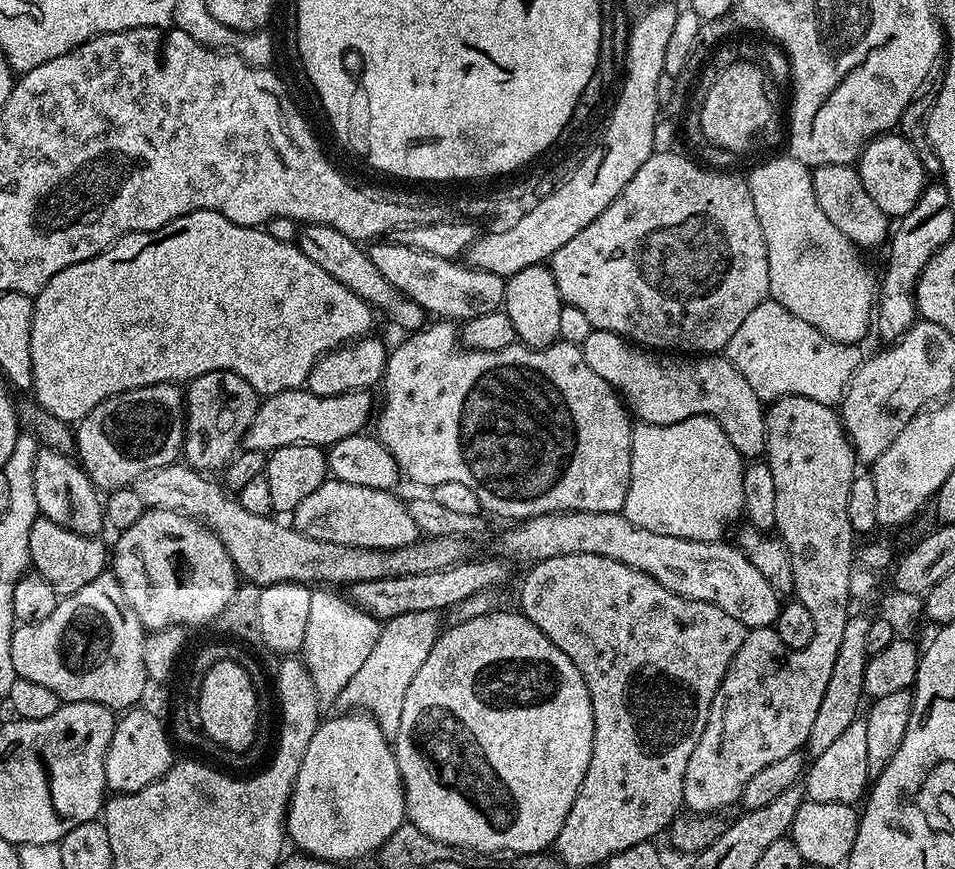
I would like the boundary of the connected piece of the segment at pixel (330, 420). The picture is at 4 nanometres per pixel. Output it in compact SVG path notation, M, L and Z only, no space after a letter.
M302 387L265 396L254 414L250 430L244 435L243 447L249 452L265 454L291 444L316 444L327 449L334 442L342 442L342 438L361 435L367 424L369 427L374 416L372 395L371 391L357 390L337 396L319 396Z

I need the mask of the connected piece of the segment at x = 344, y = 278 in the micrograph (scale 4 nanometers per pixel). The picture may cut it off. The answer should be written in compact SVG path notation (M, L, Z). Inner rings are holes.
M303 225L298 232L298 247L306 254L306 258L310 258L310 262L322 266L322 270L326 270L326 274L330 274L330 278L338 278L338 282L342 282L342 286L354 290L354 294L358 294L358 298L362 298L379 315L381 312L382 315L389 316L398 327L405 328L403 330L405 333L418 332L425 327L424 308L392 286L382 276L377 266L371 262L369 253L357 241L346 238L346 234L338 234L338 230L334 230L334 226Z

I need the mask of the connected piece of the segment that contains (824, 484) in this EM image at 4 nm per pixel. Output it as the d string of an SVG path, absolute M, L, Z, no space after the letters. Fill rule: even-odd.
M783 396L777 400L771 401L767 405L764 417L766 418L766 463L774 474L775 487L775 535L779 536L780 541L786 546L790 554L790 562L794 566L794 582L792 583L792 592L795 599L810 610L814 618L814 639L810 646L805 648L788 648L782 638L778 638L775 627L754 628L748 631L742 646L738 646L738 654L730 662L722 682L718 686L718 694L714 694L714 702L710 706L710 714L706 718L706 730L702 730L702 738L698 738L698 746L694 746L694 754L690 754L690 762L686 762L686 778L682 782L684 791L683 807L692 814L720 814L733 803L739 801L742 790L762 766L770 766L770 762L775 762L777 758L783 758L785 754L794 754L801 751L807 745L810 738L810 726L814 726L814 718L818 714L818 705L822 703L822 698L826 695L826 685L830 683L830 674L834 670L834 658L838 658L838 646L842 643L842 633L846 631L846 622L850 615L848 607L854 604L850 594L850 574L854 567L854 548L852 552L852 539L854 533L850 526L850 518L846 514L846 505L850 499L850 486L854 478L858 475L858 461L856 459L856 450L852 447L852 440L848 437L848 432L844 428L844 422L840 419L840 413L833 405L814 402L814 398L802 398L801 396Z

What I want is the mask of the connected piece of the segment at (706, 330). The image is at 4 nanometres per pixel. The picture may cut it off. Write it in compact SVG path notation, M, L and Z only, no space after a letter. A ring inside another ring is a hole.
M680 150L671 152L653 152L642 166L638 166L638 174L626 182L622 194L586 226L586 230L578 230L562 250L552 256L550 267L554 274L554 282L560 291L560 299L564 304L573 304L590 318L593 329L597 332L613 332L624 339L632 341L637 346L649 350L679 350L684 354L720 354L731 345L738 326L746 322L746 317L763 300L769 299L768 283L768 251L762 226L758 222L758 214L754 210L754 198L750 198L750 186L743 175L735 176L732 172L715 172L712 168L703 168L695 164L688 156L683 156Z

